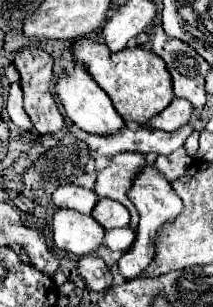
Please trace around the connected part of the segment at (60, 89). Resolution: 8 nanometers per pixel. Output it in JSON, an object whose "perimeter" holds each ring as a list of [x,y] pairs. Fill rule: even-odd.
{"perimeter":[[[74,62],[74,72],[66,74],[62,72],[54,84],[54,92],[60,98],[66,116],[82,130],[92,132],[92,134],[112,134],[124,128],[124,120],[120,118],[120,114],[114,110],[112,100],[108,98],[108,94],[96,84],[96,80],[90,76],[90,72],[86,70],[86,66],[82,62]]]}

